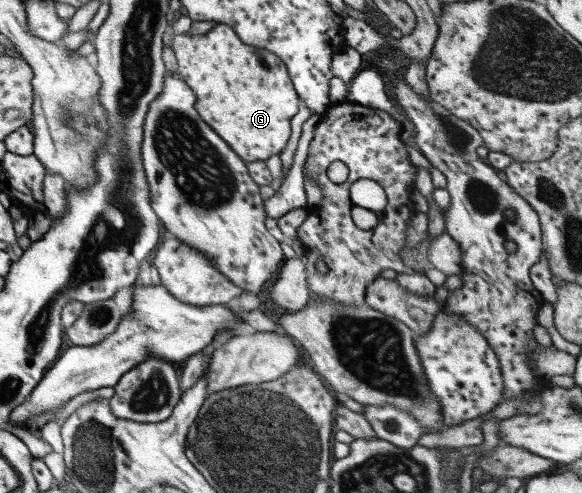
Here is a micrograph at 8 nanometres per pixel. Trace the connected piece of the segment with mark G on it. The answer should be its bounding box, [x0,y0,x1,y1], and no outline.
[166,24,298,164]

